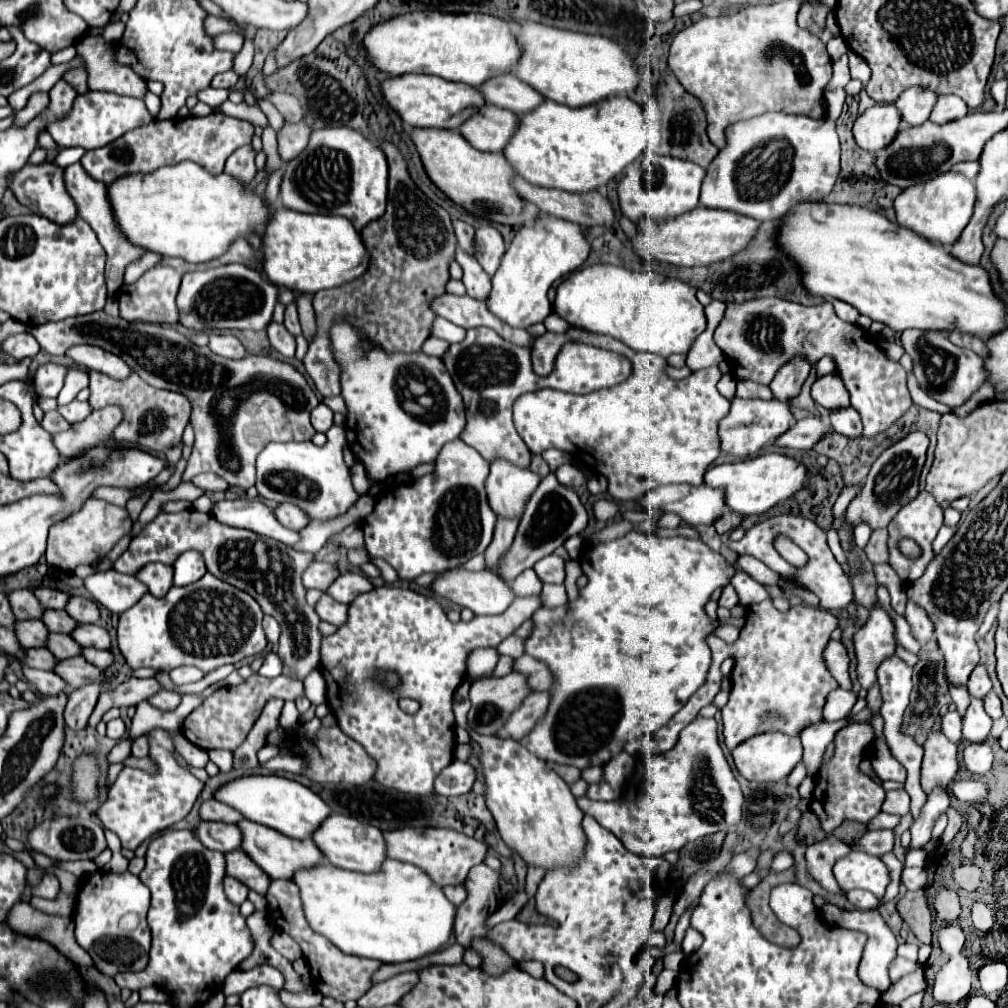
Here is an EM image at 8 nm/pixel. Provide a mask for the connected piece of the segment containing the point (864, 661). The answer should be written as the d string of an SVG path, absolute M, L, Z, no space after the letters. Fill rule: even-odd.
M873 608L869 618L853 634L853 646L857 656L857 680L861 688L867 690L877 682L875 672L879 664L895 654L891 618L883 610Z

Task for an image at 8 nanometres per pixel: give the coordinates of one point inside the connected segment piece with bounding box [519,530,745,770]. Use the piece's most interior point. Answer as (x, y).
(627, 655)

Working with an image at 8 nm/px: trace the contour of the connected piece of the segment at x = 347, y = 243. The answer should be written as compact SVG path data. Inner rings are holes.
M283 206L273 208L273 220L269 220L269 228L265 228L263 256L263 272L273 284L305 294L347 284L361 276L369 264L369 254L365 252L361 236L347 218L303 214Z

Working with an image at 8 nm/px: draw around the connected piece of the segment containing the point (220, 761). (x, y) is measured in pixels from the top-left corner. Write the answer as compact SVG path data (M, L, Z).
M210 750L208 751L210 760L214 762L221 772L229 772L233 765L233 754L227 750Z

